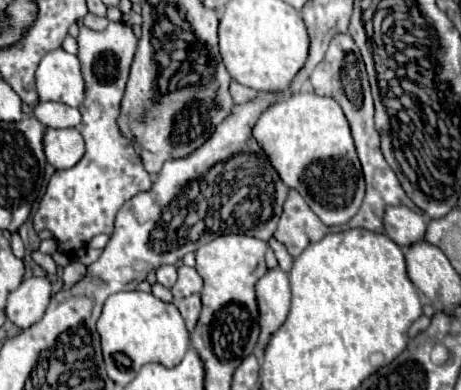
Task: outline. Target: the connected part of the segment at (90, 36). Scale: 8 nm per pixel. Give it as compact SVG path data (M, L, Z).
M109 22L107 30L103 32L93 32L87 26L81 26L77 44L77 58L87 84L87 96L79 106L83 120L77 130L81 132L87 150L79 164L67 170L57 170L51 176L39 210L33 216L35 230L49 230L57 242L59 252L67 256L75 256L77 250L85 248L95 234L111 234L121 206L129 198L137 196L139 192L147 192L153 186L151 176L143 168L143 162L133 144L121 134L117 126L129 66L137 50L137 38L133 30L123 22Z

